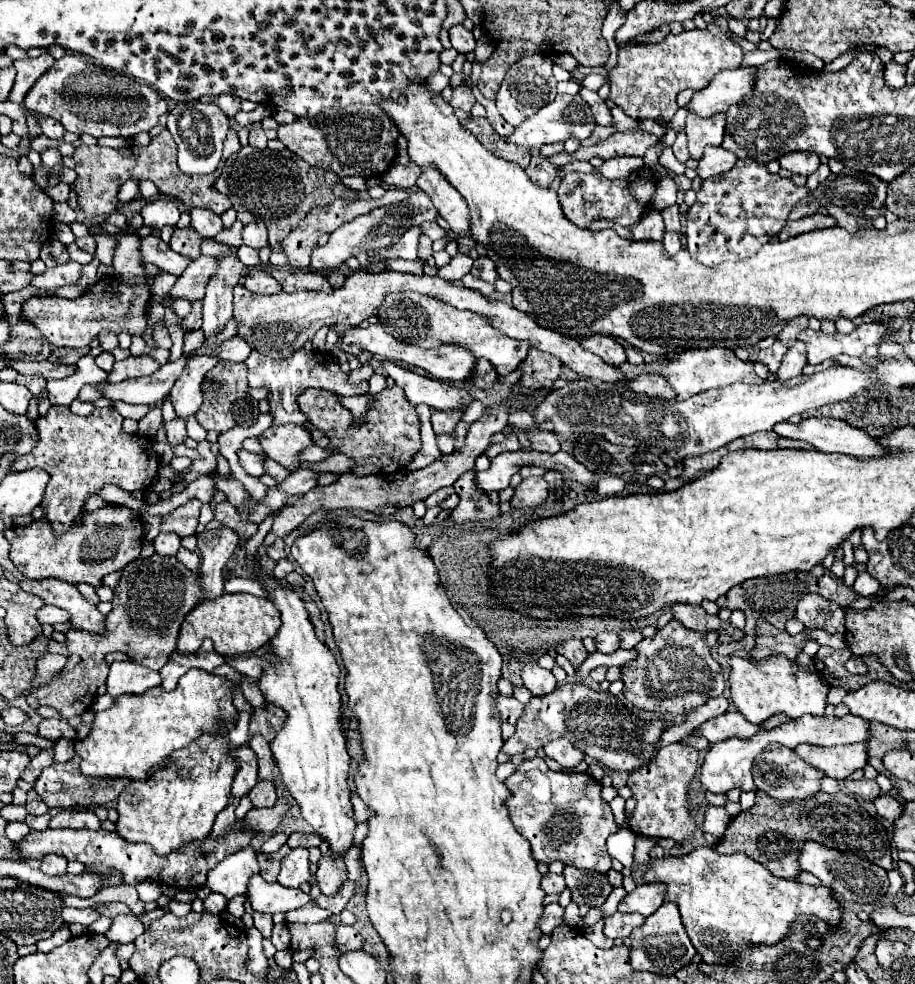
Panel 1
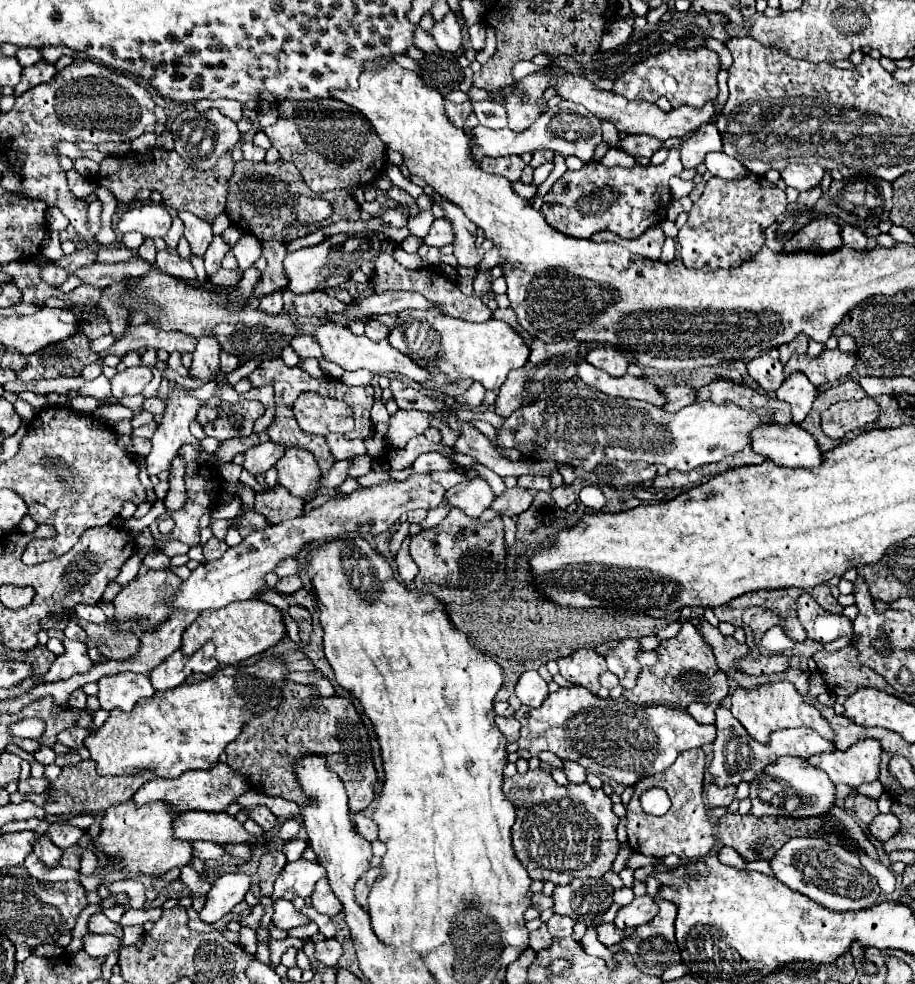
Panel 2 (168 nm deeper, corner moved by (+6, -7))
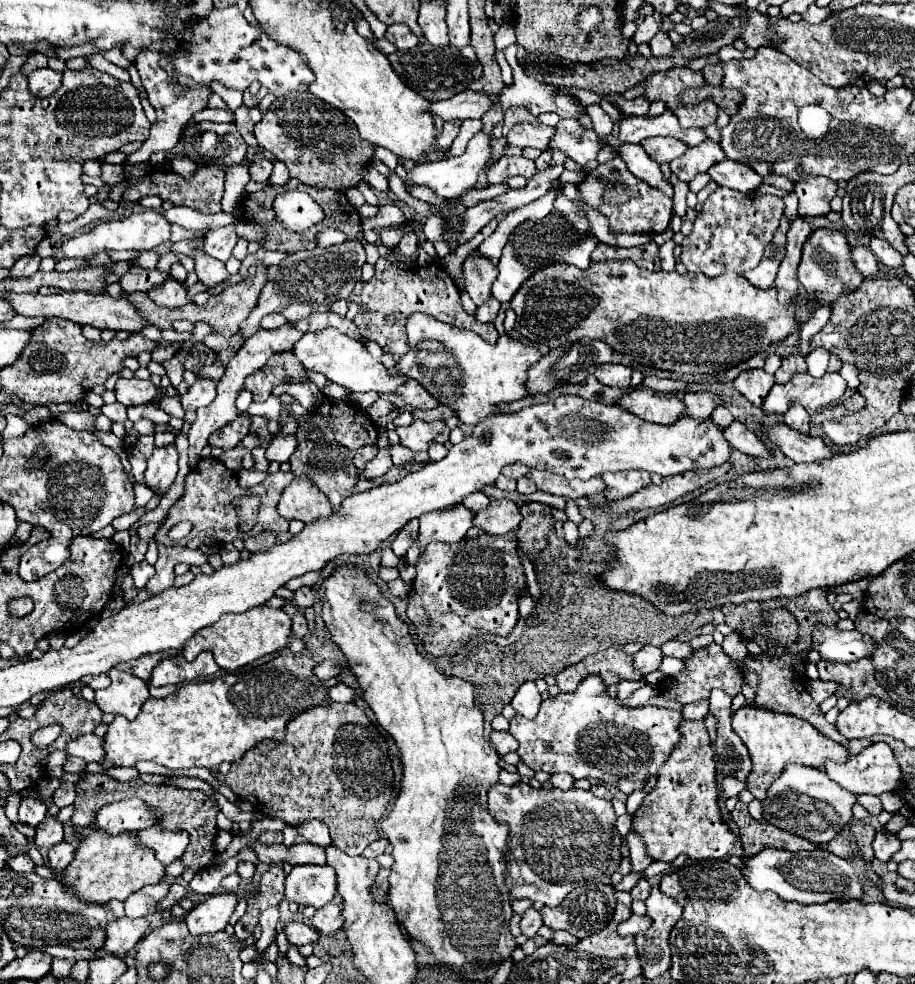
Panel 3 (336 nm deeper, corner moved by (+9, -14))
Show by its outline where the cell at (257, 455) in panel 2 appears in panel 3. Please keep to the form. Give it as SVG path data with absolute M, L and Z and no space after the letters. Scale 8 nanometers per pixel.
M277 435L277 437L273 437L273 443L267 449L267 459L269 461L279 461L279 463L289 461L295 447L297 447L297 437L295 435L285 435L285 437Z

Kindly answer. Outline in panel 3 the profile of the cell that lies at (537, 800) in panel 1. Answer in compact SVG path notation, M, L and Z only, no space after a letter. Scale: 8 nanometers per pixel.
M527 783L517 785L493 785L489 789L489 813L499 823L509 825L507 843L507 879L511 899L531 899L547 907L559 907L561 901L575 889L587 887L587 883L611 883L611 875L621 863L623 837L615 829L615 811L611 801L595 797L583 789L533 789Z

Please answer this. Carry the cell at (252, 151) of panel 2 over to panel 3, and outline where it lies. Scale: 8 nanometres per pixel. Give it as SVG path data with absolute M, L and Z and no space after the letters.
M255 155L255 161L249 167L251 179L257 181L257 183L263 183L263 181L267 181L271 177L271 171L273 171L273 165L263 155Z

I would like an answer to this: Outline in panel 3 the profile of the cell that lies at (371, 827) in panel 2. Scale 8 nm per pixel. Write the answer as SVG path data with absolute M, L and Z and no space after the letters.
M381 837L379 841L375 841L375 843L371 843L365 851L363 851L363 857L367 857L367 859L375 859L375 857L379 857L383 851L385 851L385 847L389 845L389 841L385 839L385 837Z

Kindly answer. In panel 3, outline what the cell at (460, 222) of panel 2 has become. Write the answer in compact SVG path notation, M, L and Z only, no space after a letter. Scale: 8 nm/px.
M477 253L467 257L463 263L463 277L465 277L465 291L473 299L473 303L485 305L491 299L491 285L497 279L497 267Z

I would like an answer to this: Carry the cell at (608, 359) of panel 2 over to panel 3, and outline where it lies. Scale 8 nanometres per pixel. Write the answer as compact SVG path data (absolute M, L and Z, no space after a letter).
M605 363L603 367L597 367L595 377L603 383L603 385L611 385L611 387L619 387L619 389L627 389L631 385L631 373L633 369L627 365L613 365L613 363Z

